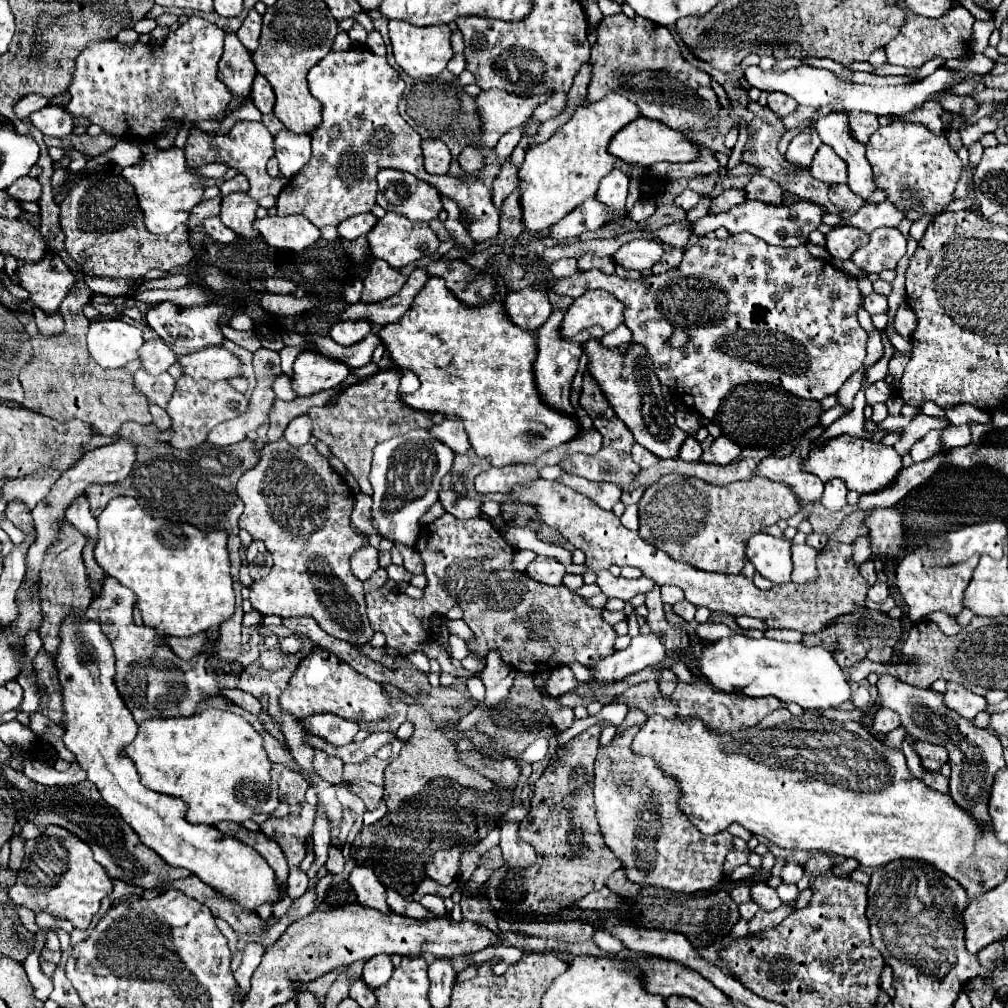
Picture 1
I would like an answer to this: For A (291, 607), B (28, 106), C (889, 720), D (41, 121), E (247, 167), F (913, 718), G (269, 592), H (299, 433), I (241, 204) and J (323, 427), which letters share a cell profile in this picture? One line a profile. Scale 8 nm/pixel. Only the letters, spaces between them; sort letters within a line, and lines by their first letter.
A G
B
C
D
E
F
H
I
J

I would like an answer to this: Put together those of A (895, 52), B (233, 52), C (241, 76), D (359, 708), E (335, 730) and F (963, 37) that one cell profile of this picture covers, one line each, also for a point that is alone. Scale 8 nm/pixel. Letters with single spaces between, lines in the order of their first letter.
A F
B C
D
E

